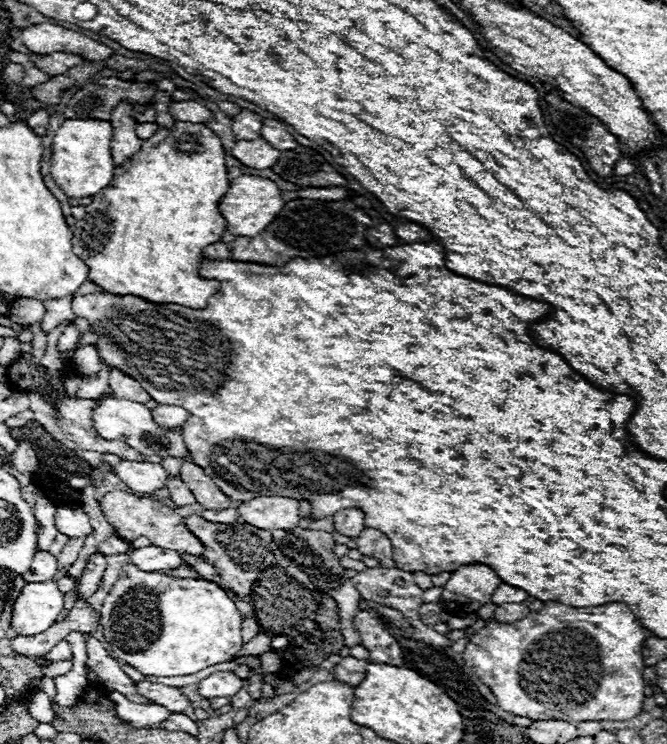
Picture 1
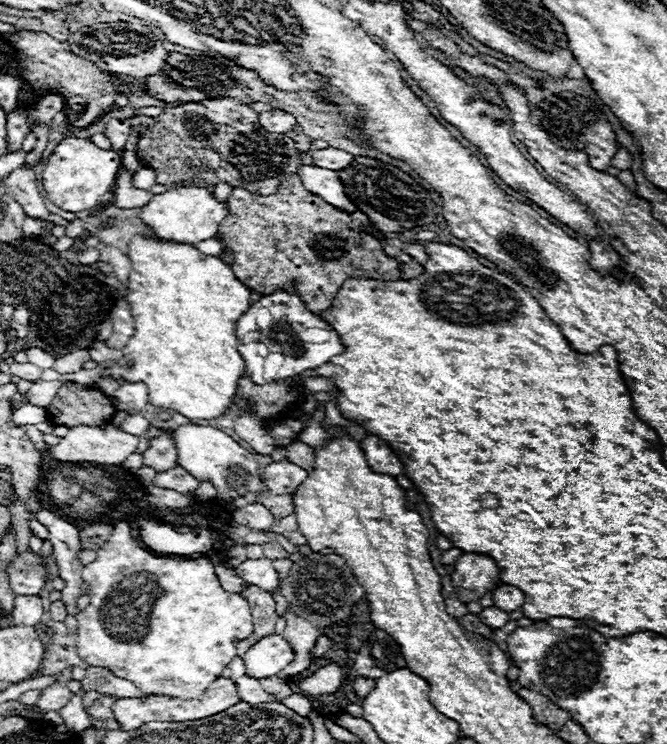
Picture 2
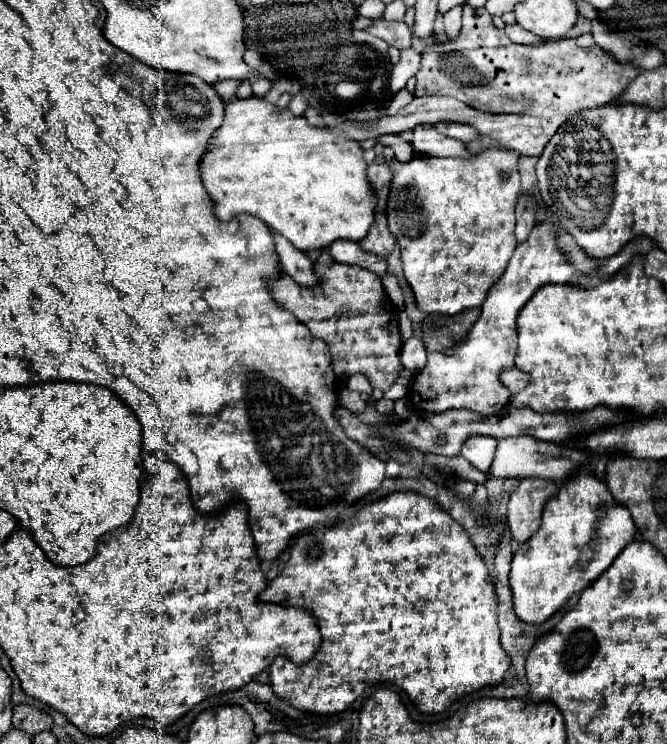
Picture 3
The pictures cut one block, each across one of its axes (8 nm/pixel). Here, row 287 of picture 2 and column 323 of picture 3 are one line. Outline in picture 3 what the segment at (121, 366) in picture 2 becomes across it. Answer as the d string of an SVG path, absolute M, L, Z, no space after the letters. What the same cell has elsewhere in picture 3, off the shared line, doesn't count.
M258 96L224 102L224 122L214 130L210 146L200 160L200 178L216 202L216 216L220 220L232 220L244 212L252 214L302 252L320 250L340 238L358 242L374 220L376 198L366 180L360 144L340 138L328 128L310 126L304 116L296 116L288 108L280 110Z

